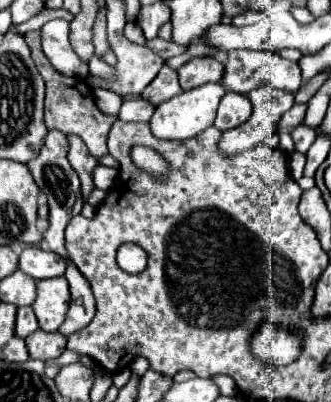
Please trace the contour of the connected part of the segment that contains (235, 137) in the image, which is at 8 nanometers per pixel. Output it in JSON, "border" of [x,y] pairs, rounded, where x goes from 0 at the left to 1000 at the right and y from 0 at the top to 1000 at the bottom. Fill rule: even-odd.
{"border":[[[819,214],[758,224],[746,244],[764,259],[764,284],[740,308],[674,328],[662,348],[662,378],[680,388],[704,388],[789,358],[813,333],[837,328],[843,294],[885,264],[879,229]]]}

